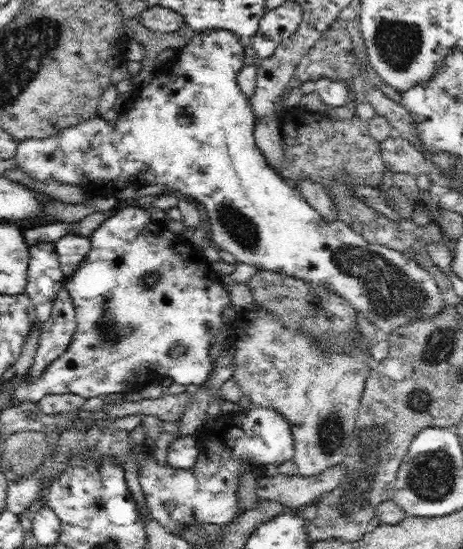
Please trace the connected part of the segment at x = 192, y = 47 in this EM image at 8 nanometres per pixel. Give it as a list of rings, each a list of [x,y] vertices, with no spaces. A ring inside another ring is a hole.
[[[225,29],[196,32],[191,42],[174,57],[175,64],[169,74],[153,78],[137,90],[116,121],[109,122],[97,116],[52,137],[26,138],[17,145],[16,168],[39,182],[58,180],[78,184],[91,193],[98,186],[115,188],[117,182],[127,182],[139,188],[164,184],[166,194],[183,194],[205,206],[209,240],[232,254],[237,263],[329,287],[386,335],[407,322],[433,319],[439,315],[447,307],[439,286],[427,270],[414,260],[408,260],[401,251],[369,243],[339,218],[326,221],[306,201],[298,186],[279,177],[268,164],[254,137],[256,118],[251,100],[237,85],[237,72],[245,66],[242,40]]]

